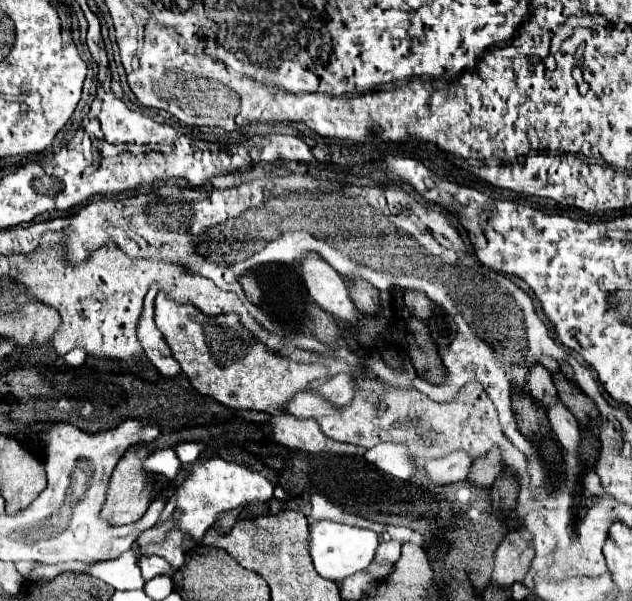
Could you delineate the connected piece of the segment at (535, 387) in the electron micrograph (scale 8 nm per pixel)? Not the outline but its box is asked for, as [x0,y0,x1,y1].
[526,364,556,406]

